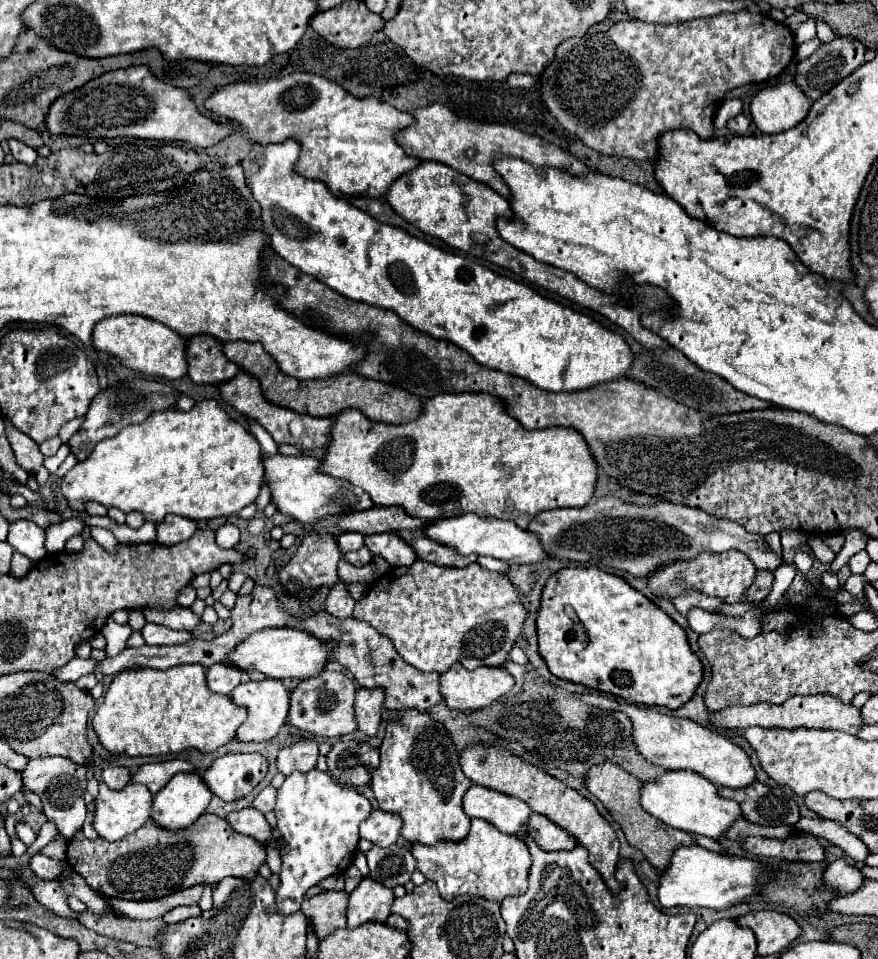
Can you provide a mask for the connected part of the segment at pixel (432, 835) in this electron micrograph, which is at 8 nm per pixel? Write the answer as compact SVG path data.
M409 709L399 715L399 719L387 725L383 745L379 747L381 765L371 771L371 789L379 807L401 817L403 827L399 835L409 843L459 843L467 837L471 825L471 819L461 809L461 799L471 781L461 771L455 745L447 729L427 713Z

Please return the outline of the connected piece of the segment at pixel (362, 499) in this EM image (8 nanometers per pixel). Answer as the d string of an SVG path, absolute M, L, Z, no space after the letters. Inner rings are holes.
M269 455L263 457L263 467L265 467L265 477L263 481L267 483L271 491L271 501L277 507L279 513L301 521L301 523L317 523L323 517L339 517L355 511L365 511L371 509L373 503L369 495L361 489L351 485L349 481L341 481L329 475L323 475L317 471L319 461L315 457L307 455Z

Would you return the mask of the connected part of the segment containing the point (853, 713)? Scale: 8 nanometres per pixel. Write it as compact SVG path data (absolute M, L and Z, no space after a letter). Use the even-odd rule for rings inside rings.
M807 695L807 697L791 697L781 705L751 705L751 707L729 707L721 711L709 711L711 723L719 729L747 729L753 725L759 727L781 727L781 729L797 729L797 727L809 727L809 729L831 729L831 731L843 731L849 735L857 735L861 725L861 711L853 705L841 703L839 699L831 695Z

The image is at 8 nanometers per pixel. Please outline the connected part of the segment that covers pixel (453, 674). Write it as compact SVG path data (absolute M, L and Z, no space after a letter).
M453 665L439 677L441 695L453 711L475 711L489 707L505 695L513 685L513 677L503 667L477 667L467 671L463 665Z

